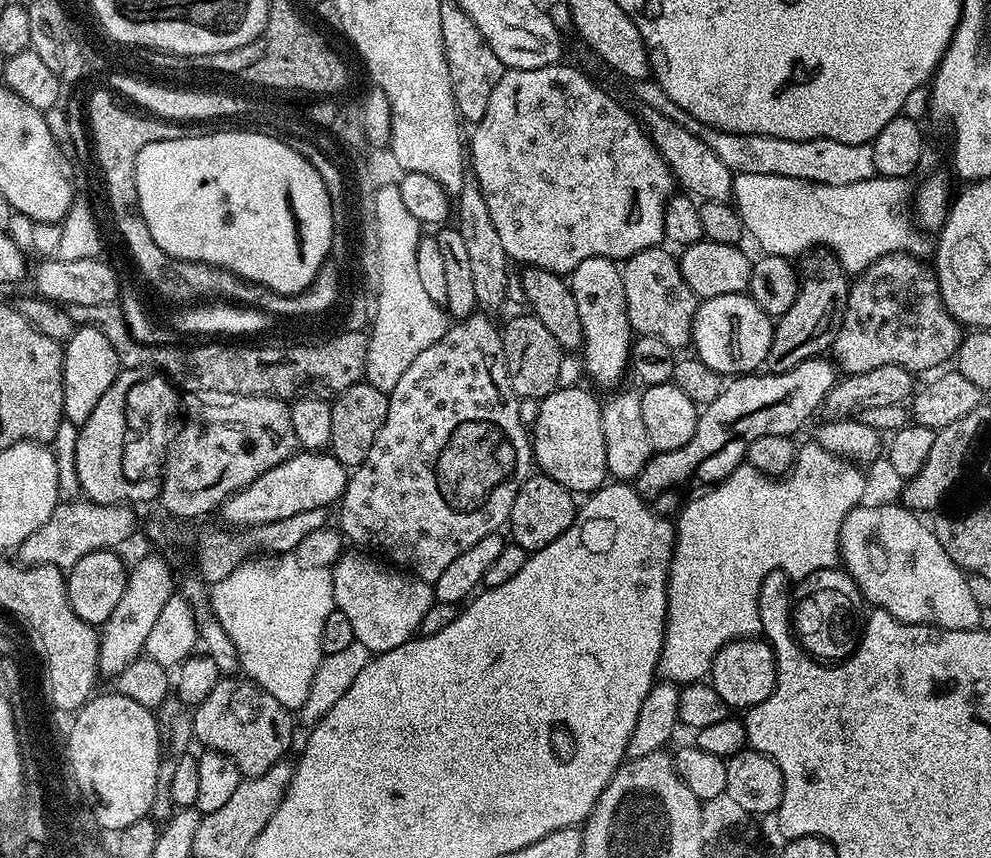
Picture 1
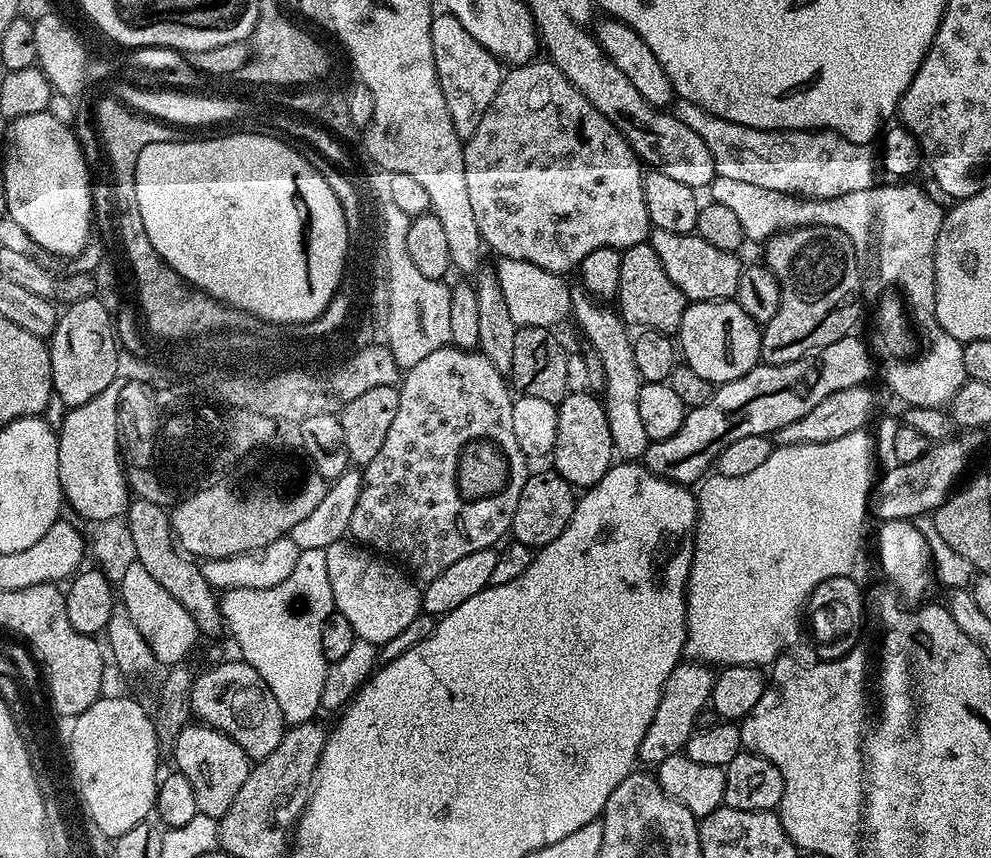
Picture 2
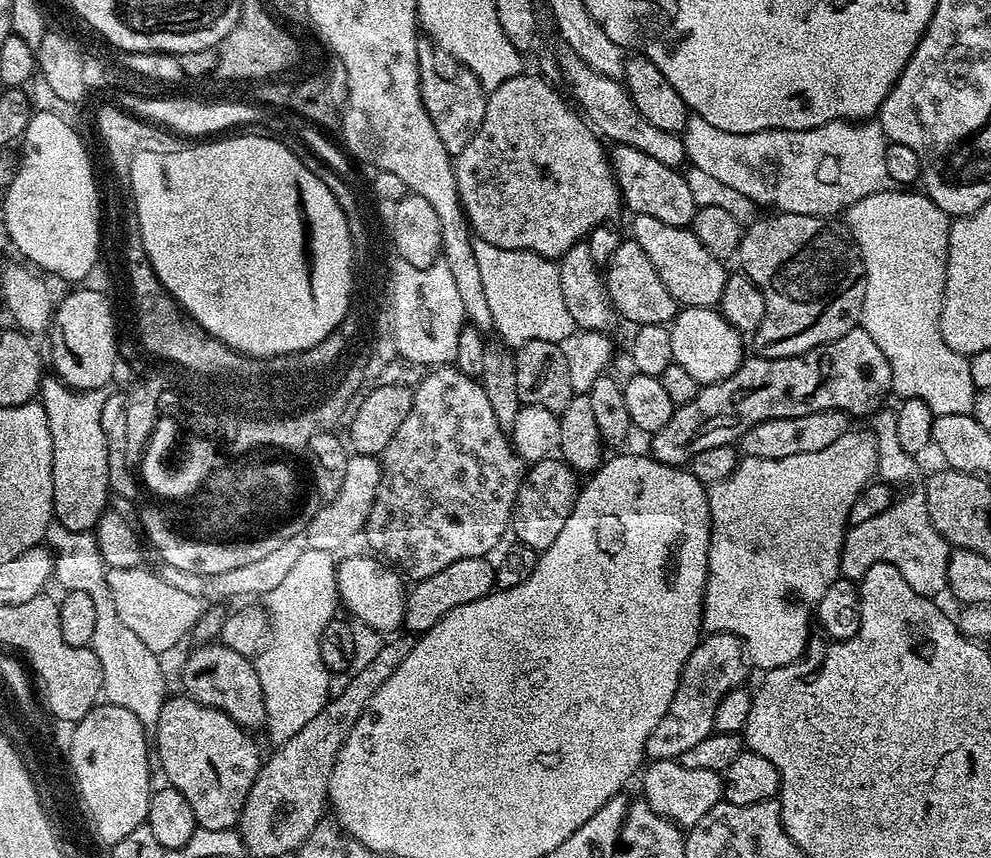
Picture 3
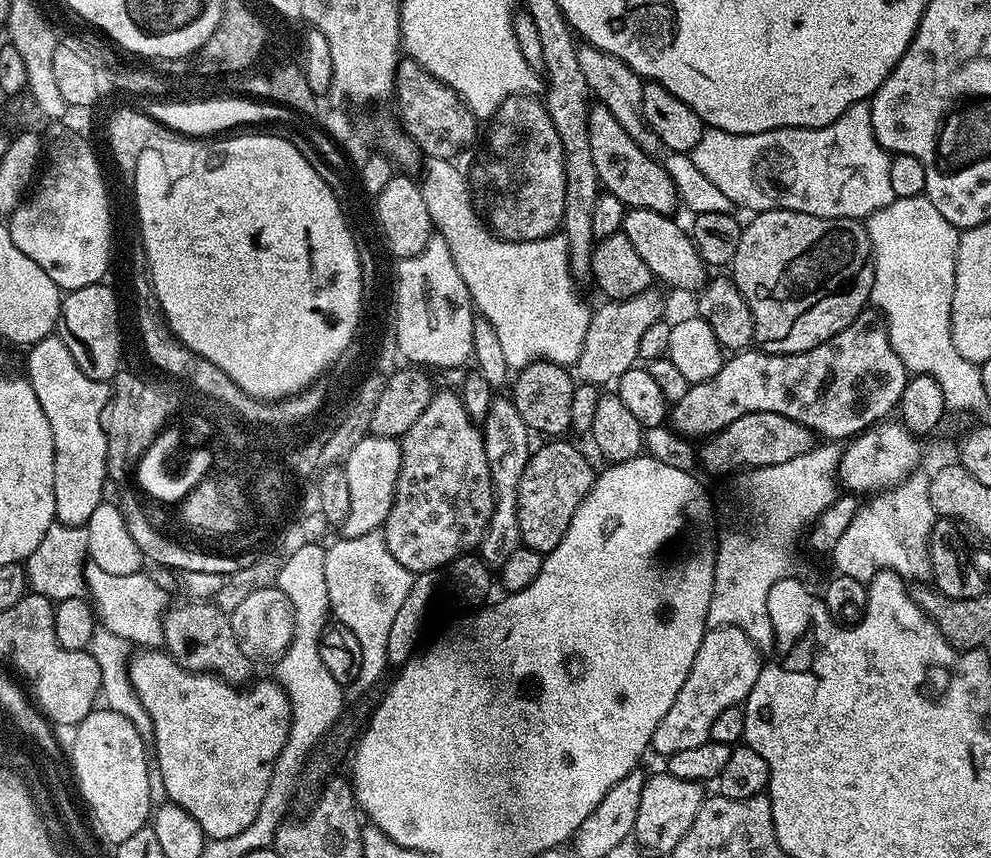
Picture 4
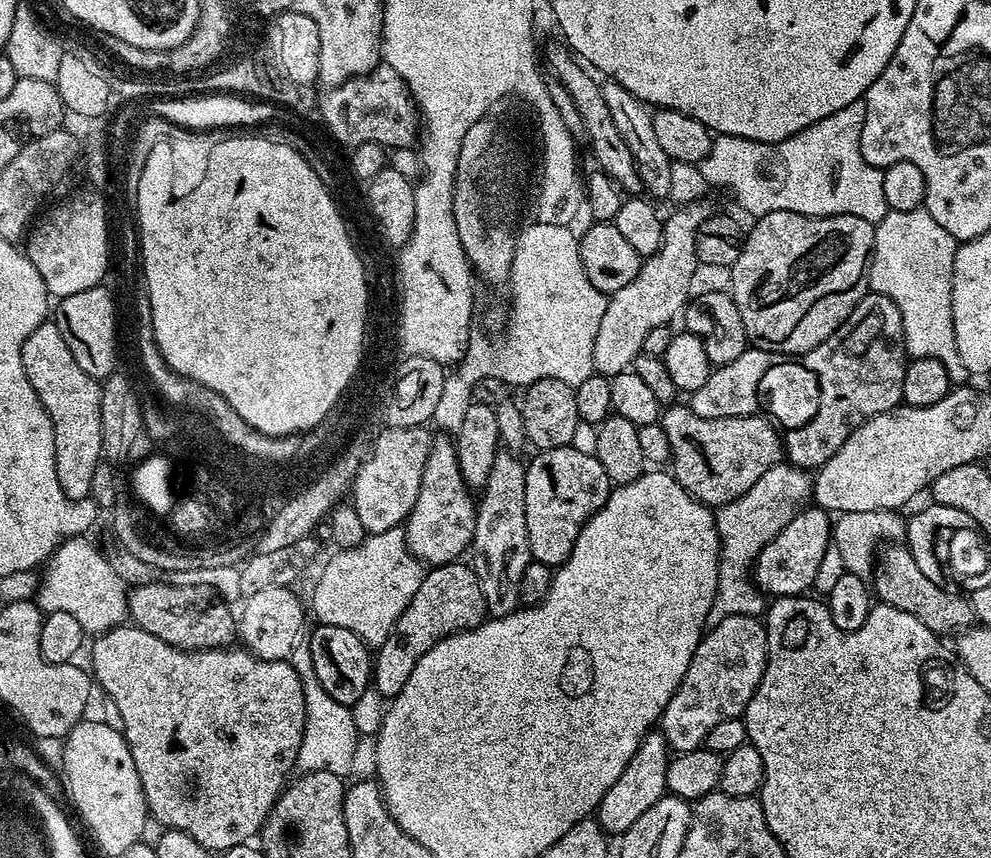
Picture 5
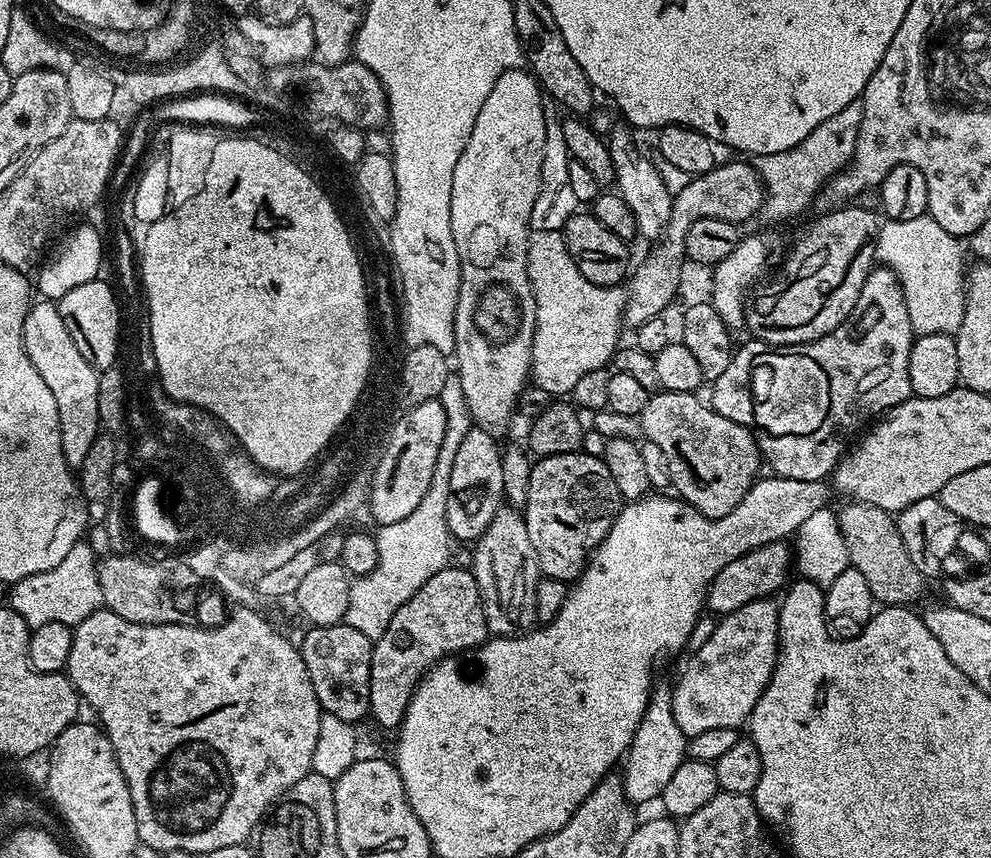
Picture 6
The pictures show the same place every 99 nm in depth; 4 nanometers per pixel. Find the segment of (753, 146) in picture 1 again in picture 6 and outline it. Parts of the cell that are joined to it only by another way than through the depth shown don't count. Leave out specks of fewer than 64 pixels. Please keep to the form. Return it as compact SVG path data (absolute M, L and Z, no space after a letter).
M863 99L850 102L850 106L846 106L843 110L838 110L838 114L834 114L834 118L826 118L826 122L822 122L822 126L810 130L810 134L806 134L806 138L802 138L802 142L798 142L798 146L790 146L790 150L755 157L754 167L757 174L762 178L766 193L762 216L765 216L768 220L794 219L795 216L800 215L811 206L812 199L815 196L819 197L821 195L824 185L832 177L837 176L839 172L843 172L851 164L854 146L858 142L858 130L862 126L863 105Z

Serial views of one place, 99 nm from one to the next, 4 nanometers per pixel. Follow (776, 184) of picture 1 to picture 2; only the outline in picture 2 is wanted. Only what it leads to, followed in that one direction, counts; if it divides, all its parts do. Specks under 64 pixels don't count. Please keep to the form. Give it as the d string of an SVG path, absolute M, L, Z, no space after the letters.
M717 175L710 185L711 203L718 206L727 206L738 217L738 223L742 225L745 237L749 241L760 240L767 242L777 232L787 232L790 228L801 228L811 224L822 226L834 226L834 230L842 230L850 238L850 242L856 251L856 260L861 269L876 284L893 284L902 293L910 316L913 321L924 331L928 339L928 349L919 353L917 358L900 358L884 372L884 380L888 388L903 403L912 407L941 408L951 405L952 399L958 394L958 390L968 379L966 374L966 362L962 362L964 345L960 341L950 338L940 329L936 322L936 271L934 270L934 246L938 242L938 230L944 221L945 209L932 196L927 196L916 182L878 182L872 188L866 190L853 190L851 194L842 194L838 198L829 200L806 200L802 196L787 196L785 192L778 190L764 190L762 186L753 186L751 182L742 182L735 178L722 178Z

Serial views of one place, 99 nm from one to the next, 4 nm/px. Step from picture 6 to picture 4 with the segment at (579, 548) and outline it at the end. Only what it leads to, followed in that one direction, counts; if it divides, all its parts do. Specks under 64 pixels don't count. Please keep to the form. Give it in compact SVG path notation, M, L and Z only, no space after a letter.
M552 438L541 448L537 447L518 486L518 530L523 547L541 554L553 552L558 542L562 542L562 534L566 534L570 518L574 518L574 510L578 510L598 475L591 462L566 441L564 438Z

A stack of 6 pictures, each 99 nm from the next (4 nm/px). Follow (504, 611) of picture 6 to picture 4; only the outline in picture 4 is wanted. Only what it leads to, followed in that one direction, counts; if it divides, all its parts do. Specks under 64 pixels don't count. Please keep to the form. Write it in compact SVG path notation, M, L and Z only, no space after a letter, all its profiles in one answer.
M511 398L492 399L490 410L486 410L486 418L482 421L482 431L486 446L486 462L490 466L490 478L496 501L486 534L480 540L478 555L485 564L498 570L506 562L506 558L510 558L510 554L514 554L514 550L522 544L518 530L518 486L522 482L522 474L534 448L533 445L528 445L530 429L526 422L522 422L522 414L518 414Z

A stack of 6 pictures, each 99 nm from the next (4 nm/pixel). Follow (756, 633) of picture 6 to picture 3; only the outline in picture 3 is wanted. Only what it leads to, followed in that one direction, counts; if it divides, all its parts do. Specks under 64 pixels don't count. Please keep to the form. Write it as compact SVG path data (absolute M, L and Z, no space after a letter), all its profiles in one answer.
M725 632L705 635L694 654L686 658L678 690L674 690L674 699L666 714L662 714L658 726L654 726L654 730L650 730L650 738L646 738L645 757L648 760L679 760L682 754L686 754L686 750L702 742L702 738L714 730L714 710L718 710L718 702L726 698L730 689L739 688L745 683L748 668L750 669L750 661L743 640Z

